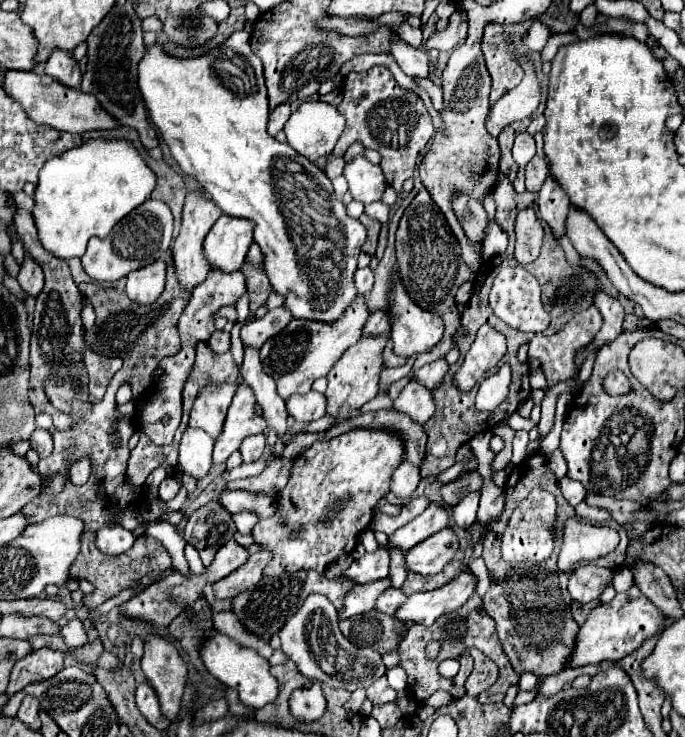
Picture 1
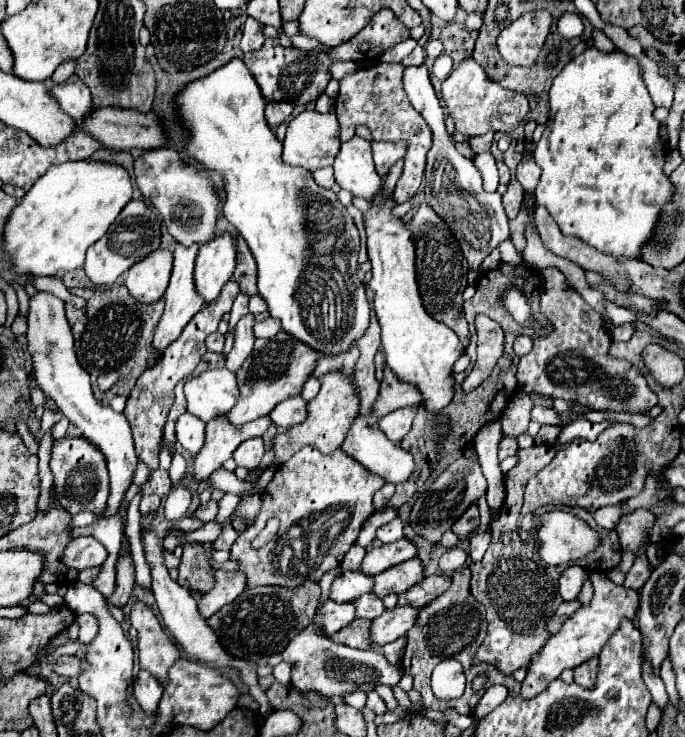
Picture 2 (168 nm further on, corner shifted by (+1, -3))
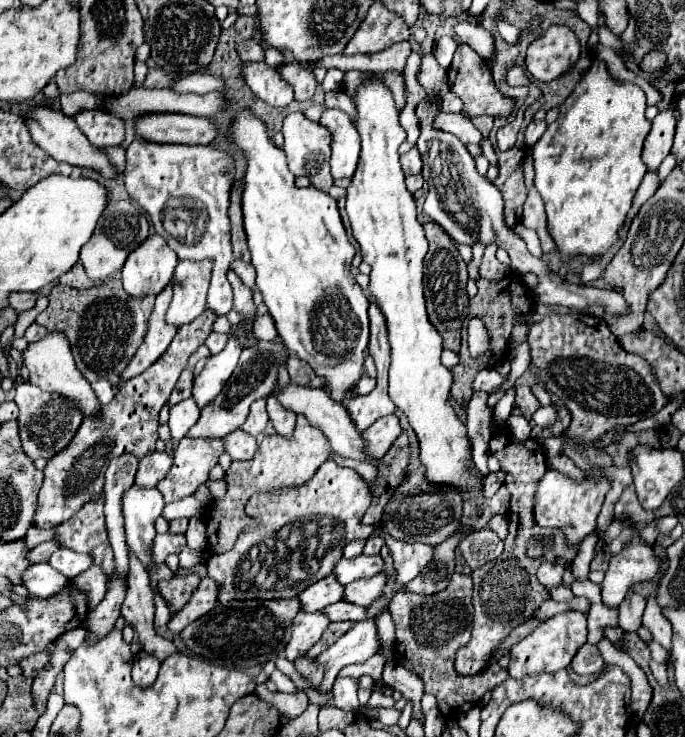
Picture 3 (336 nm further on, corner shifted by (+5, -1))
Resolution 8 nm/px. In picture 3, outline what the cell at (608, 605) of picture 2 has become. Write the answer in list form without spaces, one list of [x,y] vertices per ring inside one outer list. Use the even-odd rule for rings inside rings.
[[[568,610],[562,614],[556,614],[552,618],[548,618],[546,622],[542,622],[542,626],[538,626],[532,634],[528,634],[524,640],[520,640],[518,644],[512,646],[510,650],[510,664],[508,664],[508,672],[514,680],[524,680],[526,676],[534,676],[534,674],[554,674],[558,670],[564,670],[572,658],[576,656],[578,648],[586,642],[586,620],[588,616],[584,612],[578,610]]]

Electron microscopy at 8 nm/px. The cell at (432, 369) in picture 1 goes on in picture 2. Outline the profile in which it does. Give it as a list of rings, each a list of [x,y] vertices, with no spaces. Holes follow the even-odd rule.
[[[385,363],[380,392],[378,392],[378,398],[376,398],[374,406],[372,406],[372,416],[382,418],[382,416],[386,416],[386,414],[390,414],[390,412],[394,412],[398,408],[412,406],[416,402],[420,402],[418,390],[412,388],[412,386],[400,384],[396,380],[396,376],[392,374],[392,370]]]

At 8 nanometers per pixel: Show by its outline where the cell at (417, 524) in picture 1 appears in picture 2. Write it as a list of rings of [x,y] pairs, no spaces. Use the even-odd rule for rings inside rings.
[[[398,540],[392,544],[382,544],[380,548],[372,548],[366,552],[362,564],[360,564],[360,572],[368,574],[368,576],[376,576],[396,564],[402,564],[410,558],[414,558],[416,548],[410,540]]]

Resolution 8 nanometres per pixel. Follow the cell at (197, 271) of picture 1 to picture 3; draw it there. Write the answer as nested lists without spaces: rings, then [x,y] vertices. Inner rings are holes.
[[[168,284],[158,296],[156,296],[156,304],[152,310],[152,316],[148,320],[148,330],[144,336],[142,346],[136,350],[132,362],[128,364],[128,368],[124,370],[124,376],[120,378],[120,382],[130,380],[138,374],[142,374],[148,366],[152,366],[170,346],[172,338],[176,336],[176,326],[166,322],[166,310],[168,304],[172,302],[172,284]]]

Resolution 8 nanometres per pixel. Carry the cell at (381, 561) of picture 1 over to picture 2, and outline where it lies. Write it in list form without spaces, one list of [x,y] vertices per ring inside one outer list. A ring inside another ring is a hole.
[[[352,570],[352,572],[342,572],[334,578],[332,582],[332,588],[330,588],[330,600],[332,602],[352,602],[356,600],[358,596],[370,592],[372,588],[372,582],[374,578],[372,576],[366,576],[362,574],[360,570]]]

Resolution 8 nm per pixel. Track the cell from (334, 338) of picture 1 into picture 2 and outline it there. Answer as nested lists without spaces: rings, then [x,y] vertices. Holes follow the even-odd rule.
[[[278,332],[274,338],[260,338],[256,340],[250,356],[244,360],[240,370],[236,370],[236,380],[240,388],[240,398],[232,410],[228,410],[224,416],[232,426],[242,426],[246,422],[252,422],[256,418],[268,416],[270,410],[286,400],[288,396],[300,394],[304,382],[310,378],[316,360],[322,354],[312,350],[310,346],[302,344],[300,340],[292,338],[286,332]]]

